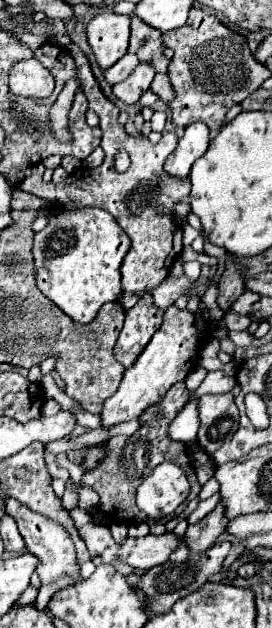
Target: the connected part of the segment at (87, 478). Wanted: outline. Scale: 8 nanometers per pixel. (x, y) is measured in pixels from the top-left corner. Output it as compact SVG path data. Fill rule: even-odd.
M175 383L167 393L165 397L155 403L153 407L145 409L145 413L141 415L141 427L137 429L137 433L133 433L131 437L127 435L119 435L119 437L111 437L105 445L105 457L97 463L95 469L87 469L81 477L81 483L75 483L73 479L67 481L67 489L73 489L73 491L79 491L79 485L85 485L85 487L91 487L97 495L99 495L99 509L109 517L109 519L115 519L115 521L145 521L145 514L137 509L135 505L135 491L137 487L141 485L141 481L163 461L173 461L177 463L189 483L191 483L191 499L195 499L201 491L201 485L197 483L195 479L195 469L193 469L193 463L189 459L189 451L187 451L187 445L181 443L181 441L173 441L167 431L169 431L169 423L173 421L173 417L179 413L181 405L185 405L185 399L189 399L189 391L185 387L185 383Z

